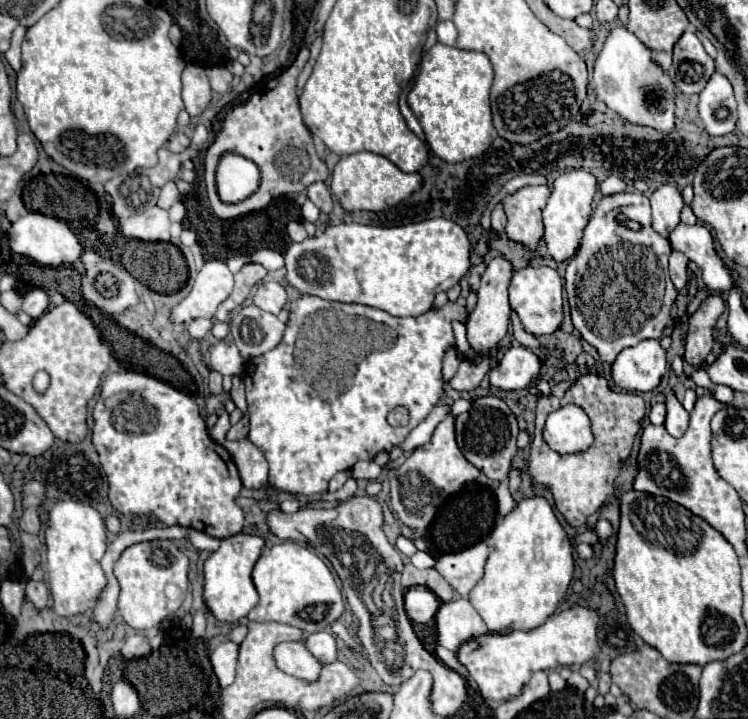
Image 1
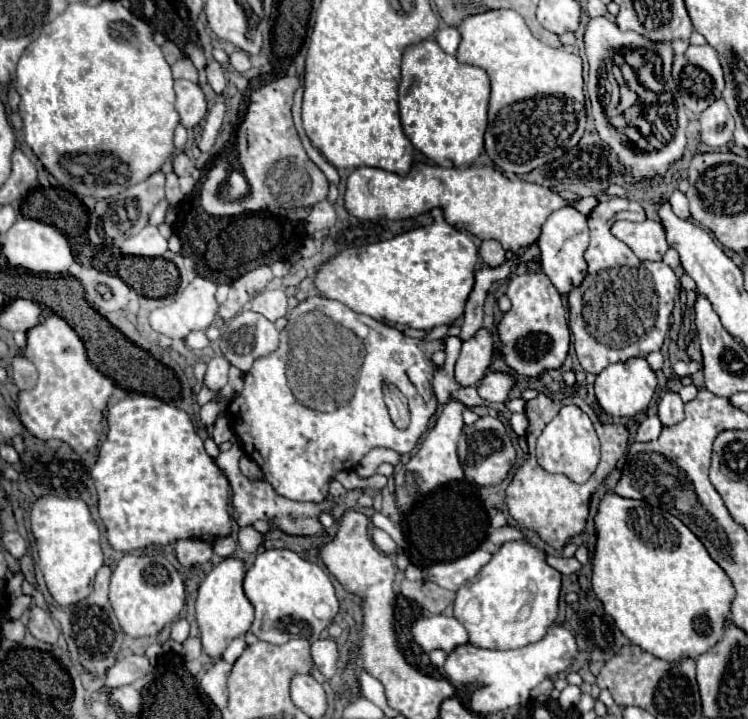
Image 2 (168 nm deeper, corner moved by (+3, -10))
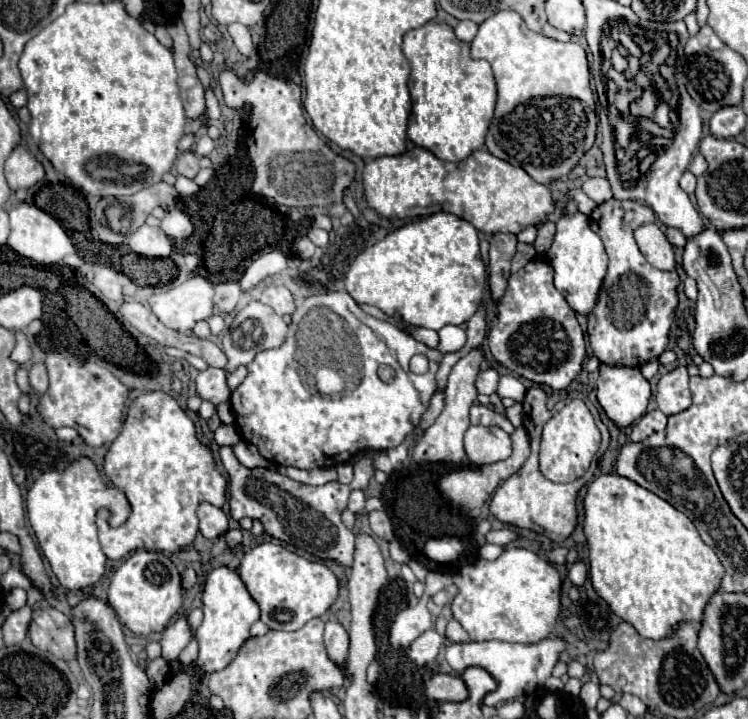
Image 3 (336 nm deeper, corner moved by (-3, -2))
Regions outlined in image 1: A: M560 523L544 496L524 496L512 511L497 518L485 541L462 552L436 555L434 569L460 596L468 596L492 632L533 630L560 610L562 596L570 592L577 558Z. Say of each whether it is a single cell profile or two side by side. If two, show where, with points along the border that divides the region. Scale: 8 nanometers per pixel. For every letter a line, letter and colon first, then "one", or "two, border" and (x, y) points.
A: two, border (485, 541), (488, 553), (484, 562), (483, 575), (468, 595)

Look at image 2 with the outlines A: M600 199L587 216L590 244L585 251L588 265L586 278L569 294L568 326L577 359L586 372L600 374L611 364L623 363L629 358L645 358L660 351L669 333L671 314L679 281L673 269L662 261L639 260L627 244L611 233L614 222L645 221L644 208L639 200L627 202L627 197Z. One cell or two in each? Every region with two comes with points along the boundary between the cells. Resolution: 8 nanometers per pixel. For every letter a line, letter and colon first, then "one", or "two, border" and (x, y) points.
A: one

